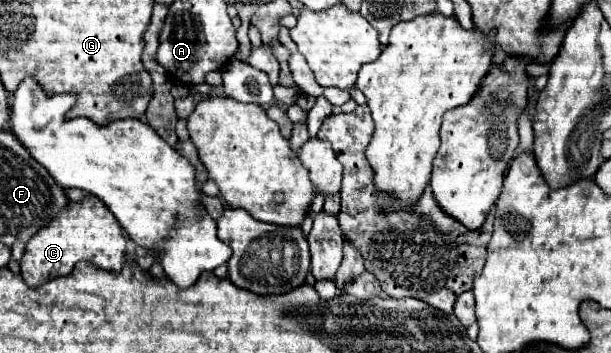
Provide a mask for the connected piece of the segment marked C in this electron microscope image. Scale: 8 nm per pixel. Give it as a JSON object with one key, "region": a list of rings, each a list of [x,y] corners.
{"region":[[[95,196],[83,202],[71,202],[69,210],[65,210],[65,214],[61,214],[53,226],[45,226],[45,230],[41,230],[41,234],[37,234],[37,238],[25,246],[25,254],[21,258],[21,276],[27,286],[39,288],[57,276],[67,276],[79,260],[89,260],[93,266],[111,272],[119,272],[125,264],[123,230],[111,210]]]}

